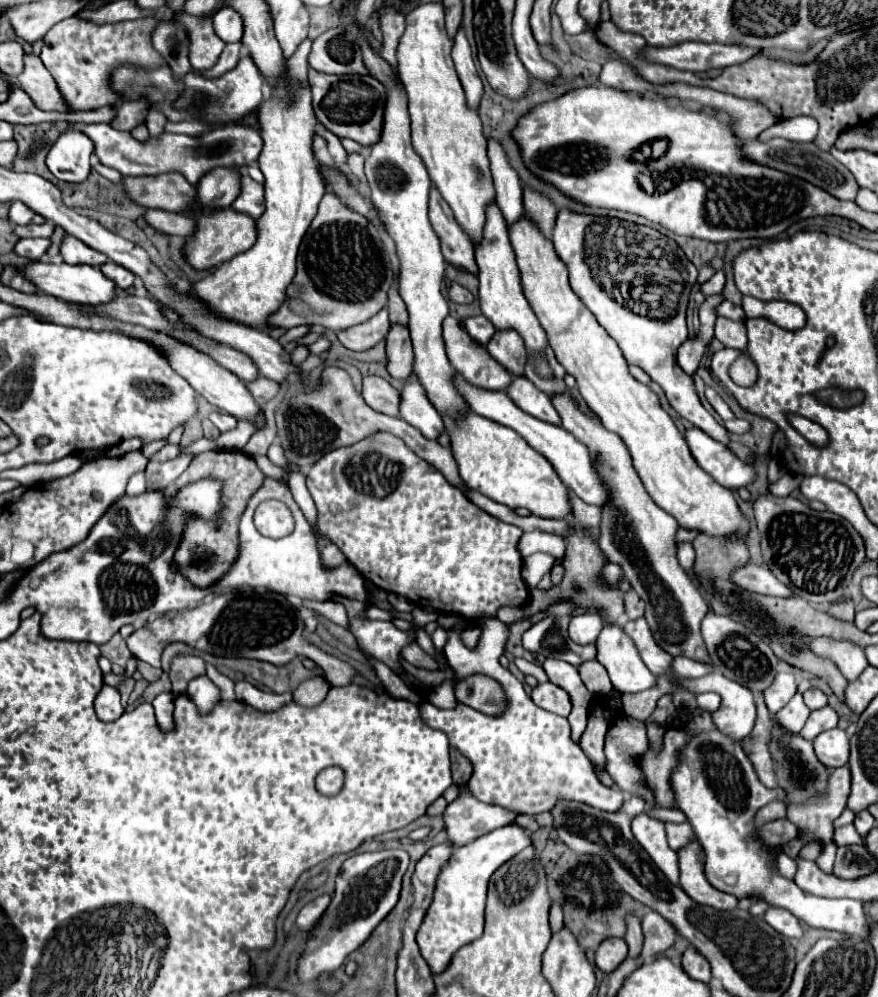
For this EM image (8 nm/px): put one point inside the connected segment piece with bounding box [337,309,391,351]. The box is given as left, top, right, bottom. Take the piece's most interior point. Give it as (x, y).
(365, 335)

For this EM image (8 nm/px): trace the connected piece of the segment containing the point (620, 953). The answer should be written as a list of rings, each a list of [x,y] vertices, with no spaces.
[[[617,937],[603,939],[595,951],[595,963],[603,973],[609,973],[611,969],[615,969],[625,957],[627,957],[627,945],[623,939],[617,939]]]

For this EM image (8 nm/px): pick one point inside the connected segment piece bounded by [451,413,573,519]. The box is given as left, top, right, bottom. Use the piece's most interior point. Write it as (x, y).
(494, 460)

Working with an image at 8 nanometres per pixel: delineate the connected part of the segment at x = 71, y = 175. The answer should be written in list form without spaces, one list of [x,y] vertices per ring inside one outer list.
[[[65,131],[57,137],[47,153],[47,169],[61,181],[81,183],[91,171],[91,139],[81,131]]]

